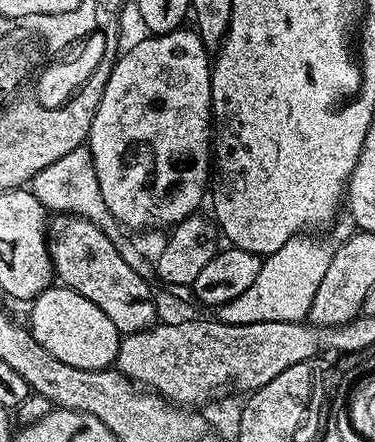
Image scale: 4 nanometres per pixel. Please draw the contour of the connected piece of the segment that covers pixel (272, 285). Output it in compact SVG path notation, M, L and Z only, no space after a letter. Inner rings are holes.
M300 234L289 238L281 250L264 259L261 274L253 281L253 286L245 290L233 302L224 304L218 309L217 319L226 324L235 320L254 320L255 322L300 322L308 319L313 298L317 294L317 286L321 286L321 278L325 278L325 270L329 270L332 245L322 244L314 240L314 235Z

